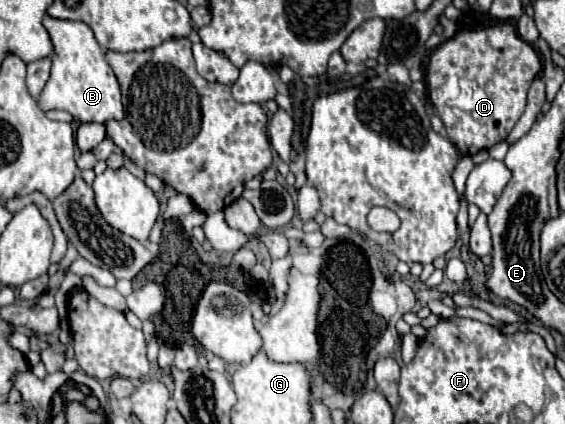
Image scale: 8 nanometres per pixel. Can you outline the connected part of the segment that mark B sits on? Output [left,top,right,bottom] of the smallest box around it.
[38,17,122,123]

